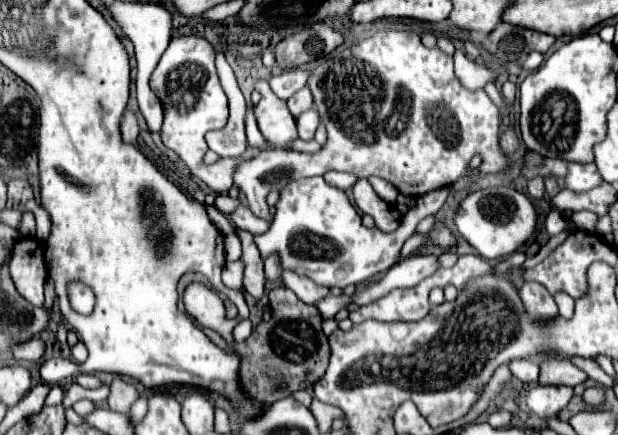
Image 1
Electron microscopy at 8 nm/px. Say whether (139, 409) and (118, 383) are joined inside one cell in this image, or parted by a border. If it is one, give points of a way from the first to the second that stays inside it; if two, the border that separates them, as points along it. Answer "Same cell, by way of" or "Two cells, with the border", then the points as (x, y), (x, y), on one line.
Two cells, with the border (130, 413), (133, 403), (135, 403), (135, 401), (137, 401), (137, 399), (142, 394)

